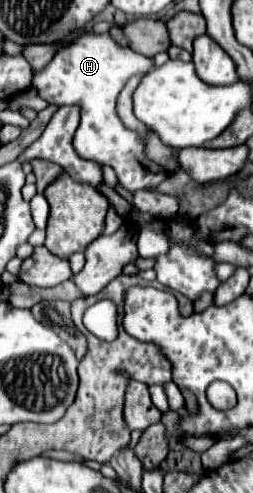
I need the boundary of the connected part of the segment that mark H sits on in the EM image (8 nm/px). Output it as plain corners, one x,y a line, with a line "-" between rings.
80,34
74,46
58,50
48,68
36,74
32,86
38,88
38,96
56,106
80,106
80,126
73,138
73,147
84,160
110,164
118,176
118,182
134,192
138,188
154,188
166,180
166,166
148,160
146,136
130,130
122,124
116,112
116,98
132,76
144,76
154,68
154,60
136,54
130,48
120,46
110,34

